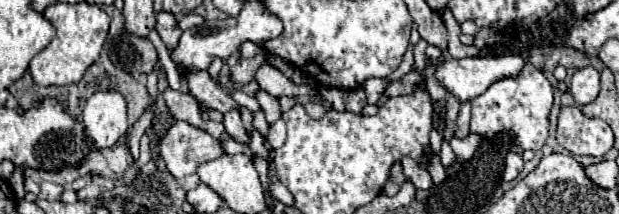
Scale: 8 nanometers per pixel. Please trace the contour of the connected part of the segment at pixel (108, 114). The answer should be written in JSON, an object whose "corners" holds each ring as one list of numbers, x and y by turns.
{"corners":[[116,89,96,91,82,111,86,135,98,149,110,149,128,131,126,99]]}

